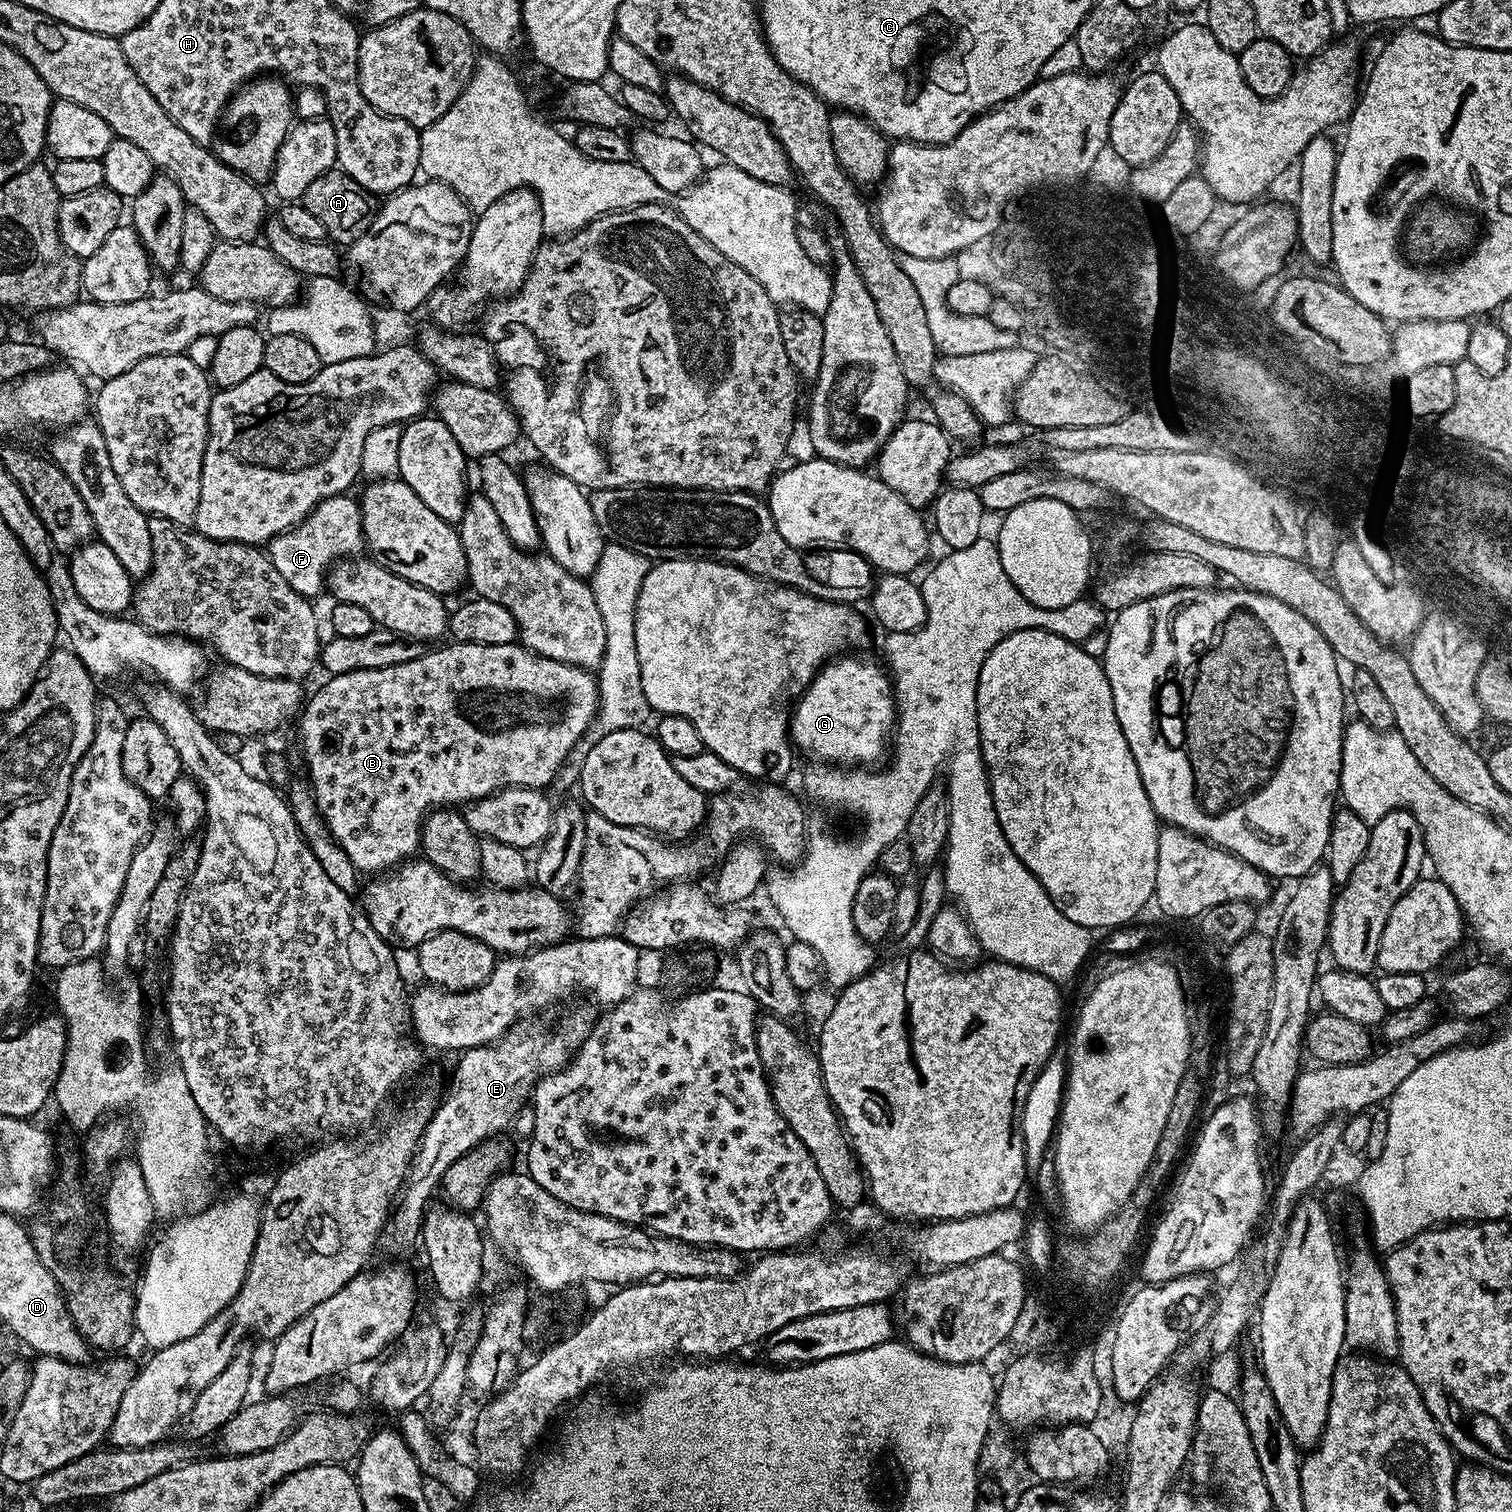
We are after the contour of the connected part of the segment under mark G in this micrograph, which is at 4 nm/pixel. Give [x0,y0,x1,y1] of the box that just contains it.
[790,654,898,766]

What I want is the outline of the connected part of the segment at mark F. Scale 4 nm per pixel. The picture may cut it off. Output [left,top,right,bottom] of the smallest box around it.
[266,494,365,598]

